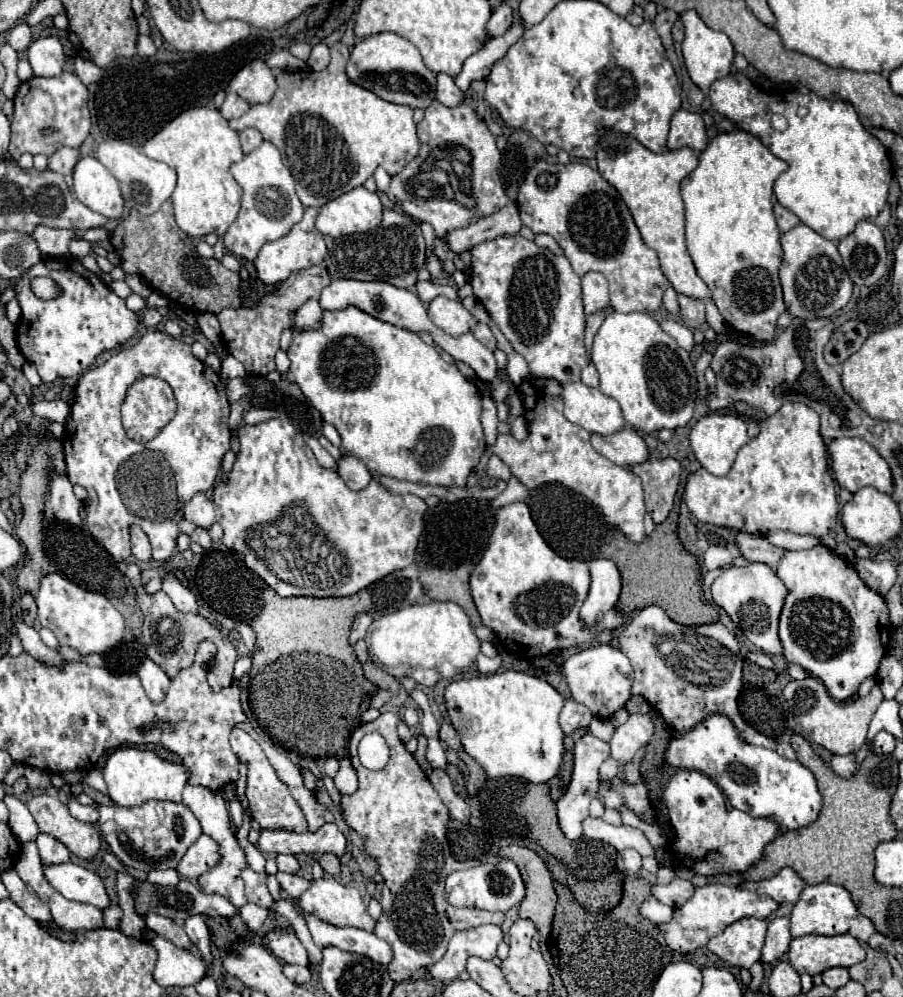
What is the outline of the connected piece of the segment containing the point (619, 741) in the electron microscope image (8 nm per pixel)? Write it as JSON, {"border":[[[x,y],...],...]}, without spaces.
{"border":[[[631,714],[625,724],[615,728],[615,734],[611,738],[611,756],[619,764],[627,764],[633,760],[635,752],[649,744],[653,736],[653,722],[647,714]]]}

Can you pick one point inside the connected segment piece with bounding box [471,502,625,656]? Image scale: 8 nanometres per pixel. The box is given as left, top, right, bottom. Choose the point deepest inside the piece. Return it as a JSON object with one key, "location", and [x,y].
{"location":[529,596]}

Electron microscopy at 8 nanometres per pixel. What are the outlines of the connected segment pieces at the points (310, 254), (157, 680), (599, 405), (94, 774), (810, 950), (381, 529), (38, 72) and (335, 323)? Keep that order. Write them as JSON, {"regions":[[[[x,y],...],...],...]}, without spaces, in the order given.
{"regions":[[[[305,208],[305,216],[299,224],[293,226],[293,230],[275,240],[275,242],[267,242],[261,250],[259,256],[255,260],[255,268],[257,268],[257,276],[261,278],[261,282],[265,284],[277,284],[287,280],[287,276],[295,270],[305,270],[311,266],[317,266],[323,262],[323,258],[327,256],[327,246],[323,240],[323,234],[315,228],[315,218],[317,218],[317,210],[315,208]]],[[[145,658],[137,670],[137,676],[153,702],[161,702],[167,688],[169,688],[169,676],[155,664],[151,658]]],[[[567,382],[563,388],[565,418],[587,432],[615,434],[625,426],[619,404],[605,396],[597,388],[589,388],[583,382]]],[[[91,770],[91,772],[87,774],[87,778],[83,780],[83,784],[87,784],[87,786],[91,786],[91,788],[103,792],[103,794],[107,794],[107,786],[105,786],[105,780],[103,780],[101,770]]],[[[799,936],[791,940],[791,948],[787,952],[791,966],[799,974],[823,974],[829,968],[843,966],[849,968],[859,964],[865,958],[863,946],[851,936]]],[[[273,418],[239,428],[241,452],[227,484],[217,484],[217,520],[223,526],[223,544],[245,556],[245,564],[279,596],[351,596],[375,580],[409,566],[415,560],[427,504],[411,494],[389,494],[373,482],[359,492],[345,486],[337,472],[319,466],[303,434],[287,418]]],[[[57,36],[33,40],[27,48],[27,56],[35,76],[59,76],[65,64],[65,52]]],[[[347,306],[343,310],[337,312],[329,312],[323,310],[321,316],[321,328],[305,328],[305,330],[297,330],[293,328],[293,340],[291,346],[287,350],[287,356],[291,360],[291,376],[293,382],[303,390],[305,398],[315,406],[315,410],[321,412],[323,420],[327,424],[333,424],[341,436],[341,446],[345,452],[355,454],[355,458],[359,458],[371,472],[383,474],[383,476],[391,476],[397,480],[407,480],[407,482],[417,482],[417,484],[429,484],[429,486],[465,486],[467,476],[471,474],[471,470],[479,464],[481,452],[485,452],[485,440],[483,440],[483,430],[481,430],[481,394],[477,390],[477,386],[469,380],[465,380],[461,376],[461,372],[457,370],[457,366],[445,362],[441,358],[441,354],[433,348],[427,346],[415,332],[411,330],[403,330],[399,326],[381,322],[377,318],[373,318],[371,314],[355,308],[355,306]]]]}

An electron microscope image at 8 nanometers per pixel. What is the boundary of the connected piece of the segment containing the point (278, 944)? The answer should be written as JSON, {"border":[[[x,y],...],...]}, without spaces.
{"border":[[[275,928],[265,934],[263,942],[271,948],[271,952],[279,958],[283,958],[287,964],[299,964],[299,966],[309,966],[307,950],[301,946],[297,936],[291,936],[291,932],[283,928]]]}

